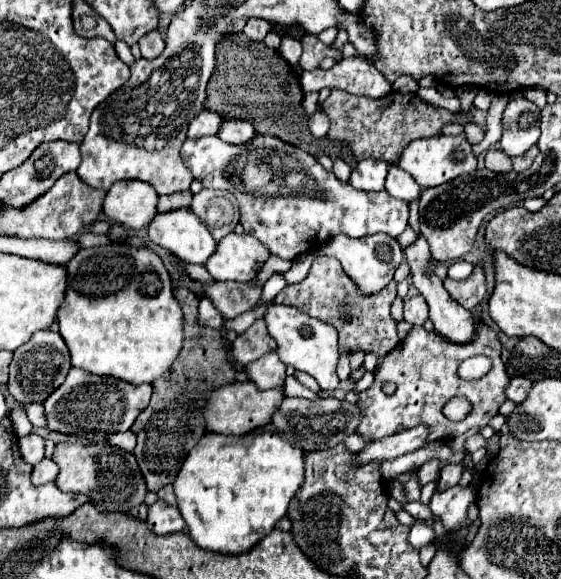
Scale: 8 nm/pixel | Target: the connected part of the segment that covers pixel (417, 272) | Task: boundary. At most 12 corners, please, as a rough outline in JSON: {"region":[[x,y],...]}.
{"region":[[428,242],[404,250],[436,332],[454,344],[476,334],[472,314],[426,272]]}

